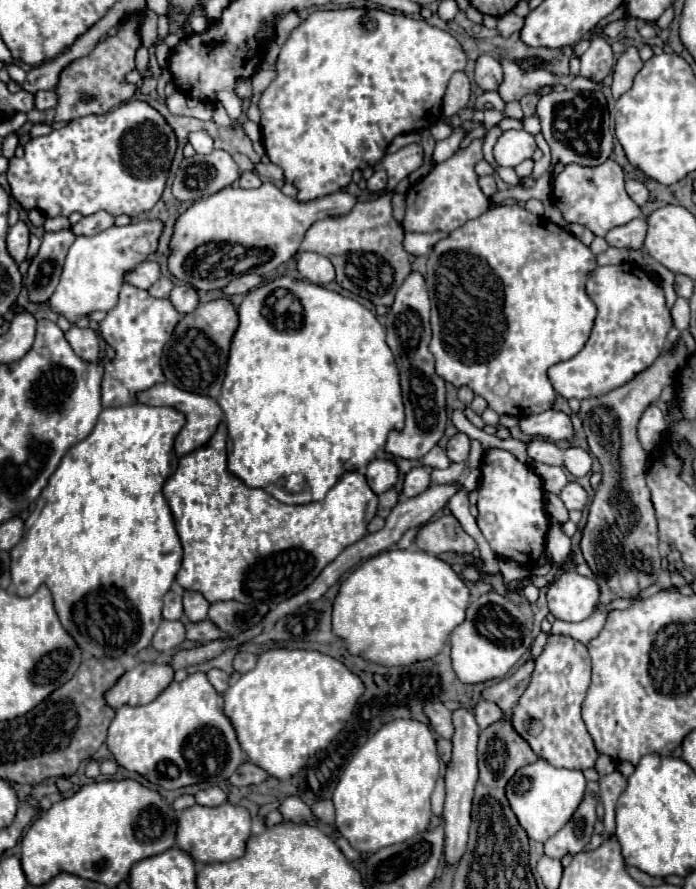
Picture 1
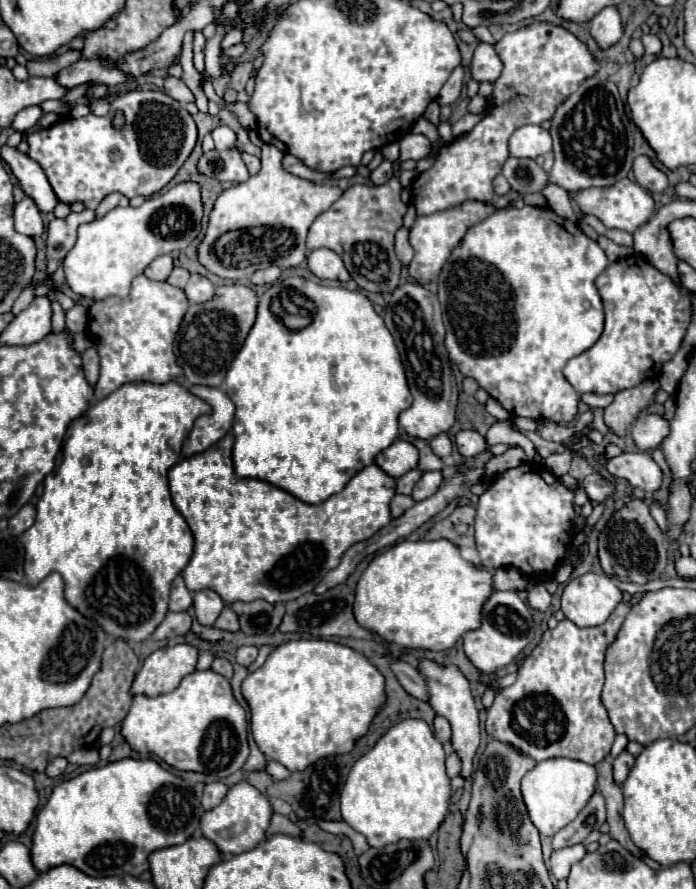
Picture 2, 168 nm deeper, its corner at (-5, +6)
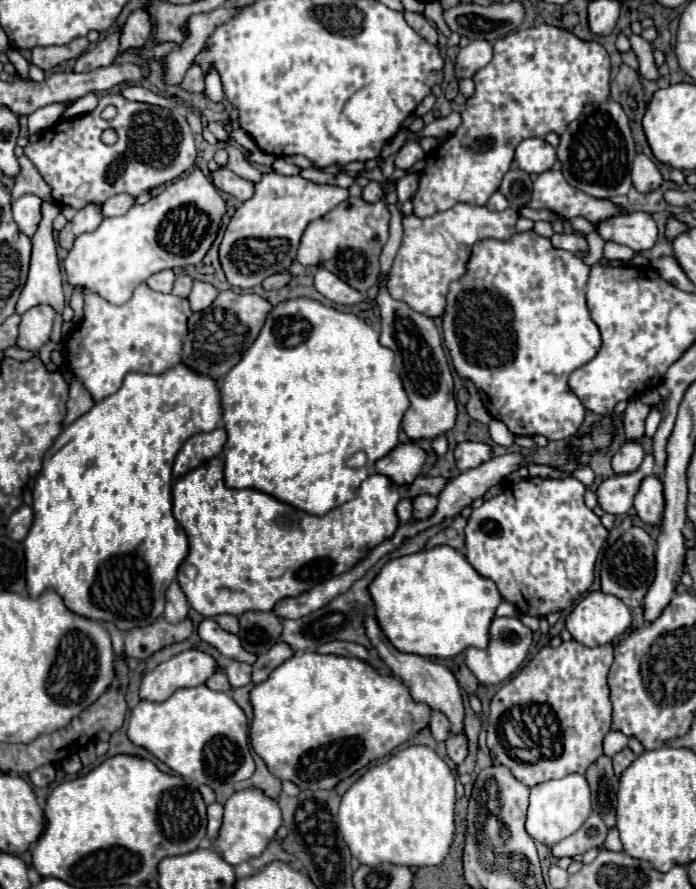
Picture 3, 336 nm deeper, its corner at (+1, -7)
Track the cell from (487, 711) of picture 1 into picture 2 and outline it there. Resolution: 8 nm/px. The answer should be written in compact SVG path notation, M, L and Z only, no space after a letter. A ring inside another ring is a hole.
M634 593L628 601L618 603L610 619L598 627L580 629L572 621L564 619L556 629L548 629L542 635L542 641L524 659L514 685L496 695L492 707L488 709L486 733L512 743L534 761L568 757L588 765L600 763L610 753L616 737L608 721L608 713L600 703L600 691L604 685L604 651L614 641L626 613L642 599L642 595L644 593Z

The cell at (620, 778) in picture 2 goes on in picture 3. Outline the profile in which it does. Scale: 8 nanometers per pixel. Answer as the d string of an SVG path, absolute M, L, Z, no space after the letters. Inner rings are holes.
M624 748L624 750L620 750L618 754L614 754L612 756L612 762L614 762L614 772L616 772L616 776L620 776L632 762L634 762L634 752L630 750L630 748Z

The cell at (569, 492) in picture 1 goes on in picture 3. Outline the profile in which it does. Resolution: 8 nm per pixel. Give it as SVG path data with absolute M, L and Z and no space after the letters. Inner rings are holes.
M648 454L636 472L604 480L596 492L602 510L610 514L626 514L632 508L636 492L640 490L640 480L652 474L654 474L654 458L652 454Z

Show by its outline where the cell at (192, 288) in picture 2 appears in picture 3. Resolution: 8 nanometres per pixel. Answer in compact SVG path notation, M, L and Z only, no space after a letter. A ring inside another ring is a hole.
M196 280L194 282L194 288L192 288L190 296L188 296L188 300L190 300L192 310L194 312L200 312L200 310L206 310L216 300L216 296L218 296L218 290L212 284L202 282L202 280Z

